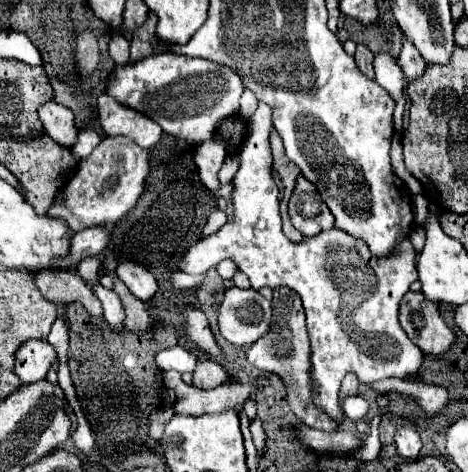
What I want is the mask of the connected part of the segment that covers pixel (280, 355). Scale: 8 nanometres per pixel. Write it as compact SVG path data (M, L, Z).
M274 288L274 300L272 300L272 324L266 336L258 338L248 350L246 358L250 364L254 364L258 370L264 370L268 374L280 376L280 380L286 384L288 392L288 404L292 414L296 414L306 426L334 432L338 424L332 418L326 418L322 408L314 406L314 388L310 378L310 336L306 328L306 314L302 308L302 302L298 294L294 294L290 288Z

